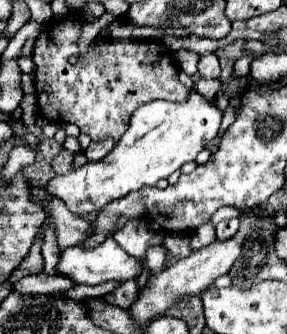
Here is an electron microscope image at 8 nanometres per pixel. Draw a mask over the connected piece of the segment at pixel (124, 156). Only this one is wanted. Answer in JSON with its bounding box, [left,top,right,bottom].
[46,90,222,216]

